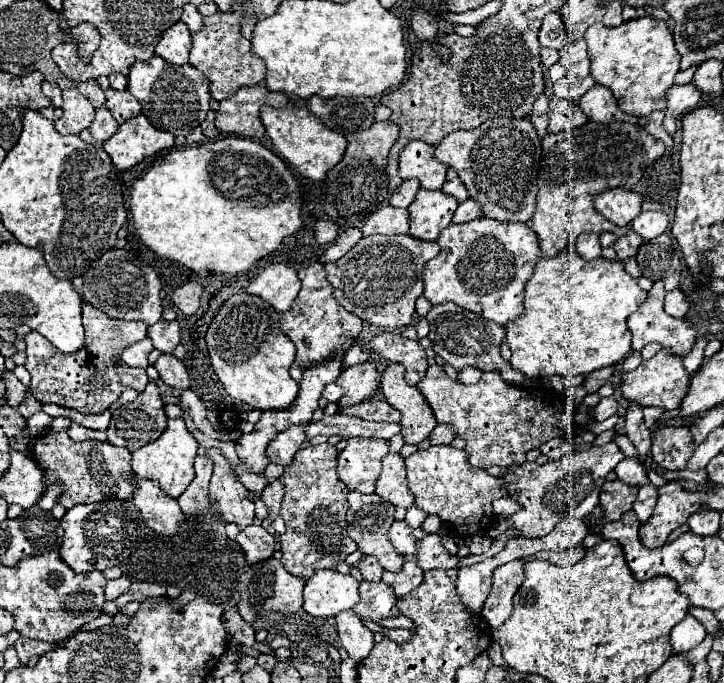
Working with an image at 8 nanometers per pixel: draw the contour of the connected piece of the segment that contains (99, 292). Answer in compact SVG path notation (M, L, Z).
M109 249L101 259L83 275L83 299L111 319L143 321L153 325L163 315L161 305L161 279L147 263L139 261L133 251Z

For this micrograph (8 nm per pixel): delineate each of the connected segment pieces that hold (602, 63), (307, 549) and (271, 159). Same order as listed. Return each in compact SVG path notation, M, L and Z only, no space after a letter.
M645 15L617 27L597 23L587 29L585 41L589 45L591 77L613 91L621 111L645 117L657 109L665 109L665 91L675 83L681 61L665 21Z
M323 443L297 451L293 463L285 467L281 483L285 485L281 517L287 525L287 533L279 535L283 567L291 575L303 579L317 569L335 569L357 549L355 541L349 537L345 521L349 489L337 475L337 447Z
M225 137L225 139L207 141L201 145L183 145L179 149L173 149L171 153L167 153L167 157L159 159L143 177L139 177L135 181L133 193L131 193L131 213L133 213L137 237L155 255L165 257L169 261L177 261L177 263L193 269L193 271L207 269L207 271L217 271L217 273L241 273L241 271L247 271L261 257L275 251L285 237L289 237L301 229L301 191L299 191L299 183L297 183L295 175L285 167L283 159L279 159L273 151L269 151L261 143L245 139L245 137Z

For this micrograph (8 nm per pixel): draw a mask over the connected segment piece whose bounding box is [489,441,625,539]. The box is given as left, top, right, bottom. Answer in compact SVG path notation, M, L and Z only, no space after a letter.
M611 441L603 447L591 447L581 453L565 455L557 461L547 461L545 465L527 461L523 463L523 467L507 469L507 475L505 475L507 489L511 493L511 499L519 501L523 509L511 515L509 519L499 519L489 529L489 535L497 539L509 527L515 527L521 533L521 537L533 539L533 537L549 535L561 519L567 519L567 517L583 519L599 503L599 491L605 483L607 473L613 471L623 457L625 457L623 451L617 447L615 441Z

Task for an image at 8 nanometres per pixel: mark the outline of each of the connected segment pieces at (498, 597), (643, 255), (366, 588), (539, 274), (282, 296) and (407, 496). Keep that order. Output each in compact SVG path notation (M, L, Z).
M511 561L495 569L493 587L485 601L485 609L481 611L483 619L487 619L489 627L497 627L511 615L511 599L523 581L523 565L525 561Z
M663 233L643 245L637 253L637 265L651 281L663 281L665 291L679 287L681 281L681 251L677 241Z
M361 581L361 585L359 585L359 597L361 599L353 607L353 611L363 621L381 621L385 617L399 615L397 607L395 607L395 593L383 581L379 581L379 583Z
M575 247L563 249L557 257L541 257L537 261L535 273L525 285L523 315L505 325L507 343L513 351L511 367L525 373L527 377L551 377L587 375L595 369L619 363L631 351L631 333L627 329L625 317L639 309L647 299L647 293L639 283L625 271L621 261L609 261L595 257L585 261L577 255Z
M283 263L267 267L249 287L247 291L263 297L277 309L289 309L301 289L301 281L293 267Z
M389 453L383 459L383 469L381 469L381 477L377 481L375 493L379 497L383 497L385 501L389 501L395 507L411 507L415 497L411 495L409 487L407 487L407 479L405 479L405 461L399 453Z

